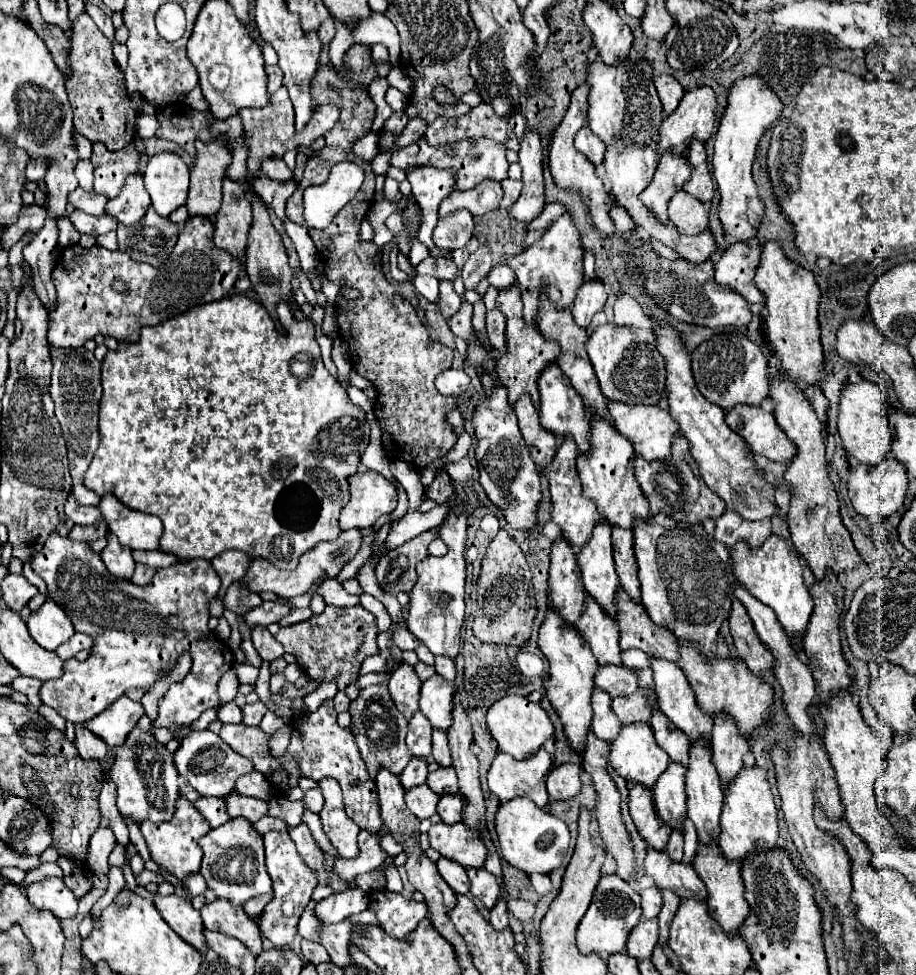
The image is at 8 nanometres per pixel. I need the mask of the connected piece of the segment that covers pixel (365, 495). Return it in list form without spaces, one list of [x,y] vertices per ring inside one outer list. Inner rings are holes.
[[[357,471],[349,479],[351,499],[341,511],[341,529],[371,527],[379,515],[397,507],[397,491],[389,479],[375,471]]]

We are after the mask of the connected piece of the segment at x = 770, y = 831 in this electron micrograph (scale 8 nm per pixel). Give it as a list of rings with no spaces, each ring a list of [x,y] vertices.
[[[759,765],[743,767],[743,771],[739,771],[739,775],[731,781],[731,787],[725,791],[719,847],[727,859],[743,861],[749,853],[773,849],[777,845],[777,839],[777,805],[767,779],[767,769]]]

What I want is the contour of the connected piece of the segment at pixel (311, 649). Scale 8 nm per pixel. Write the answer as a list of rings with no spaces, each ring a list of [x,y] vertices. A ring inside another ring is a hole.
[[[327,605],[321,615],[313,615],[309,621],[281,627],[279,633],[275,635],[275,639],[285,647],[285,651],[297,657],[297,663],[307,677],[331,681],[339,673],[339,689],[349,693],[351,699],[355,699],[359,693],[359,689],[353,683],[357,679],[363,659],[377,653],[377,647],[373,647],[375,637],[377,637],[375,615],[365,611],[361,605],[353,607]]]

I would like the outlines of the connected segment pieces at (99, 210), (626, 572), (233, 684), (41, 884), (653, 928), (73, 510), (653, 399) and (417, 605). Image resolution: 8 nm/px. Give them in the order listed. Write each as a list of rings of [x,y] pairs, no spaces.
[[[77,187],[73,193],[69,193],[69,201],[77,207],[77,209],[81,209],[81,211],[85,211],[87,215],[103,215],[105,213],[105,205],[107,205],[107,197],[103,197],[103,195],[99,195],[99,193],[87,193],[87,191],[83,191],[81,187]]]
[[[613,527],[613,555],[615,555],[615,569],[623,589],[629,593],[631,599],[641,603],[633,531],[627,531],[623,527]]]
[[[231,667],[223,677],[221,677],[221,683],[219,683],[219,699],[223,703],[229,703],[235,699],[237,695],[237,689],[239,689],[239,679],[237,679],[237,673],[235,673],[235,667]]]
[[[47,877],[43,881],[35,881],[27,887],[29,901],[45,911],[51,911],[59,919],[77,915],[77,899],[73,891],[63,883],[63,879]]]
[[[641,919],[629,935],[627,953],[633,955],[635,959],[647,959],[651,957],[651,951],[655,949],[657,943],[659,943],[659,921]]]
[[[71,493],[67,495],[65,513],[77,525],[93,525],[103,519],[97,507],[79,507],[79,503],[75,503],[75,495],[71,495]]]
[[[613,323],[601,325],[589,335],[587,353],[599,379],[601,391],[609,401],[621,401],[629,405],[659,403],[665,391],[665,363],[649,329],[619,327]]]
[[[453,495],[449,499],[451,511],[445,519],[445,523],[439,527],[439,537],[449,547],[447,555],[443,557],[431,557],[431,565],[423,565],[423,561],[417,563],[417,583],[409,591],[409,617],[407,627],[409,631],[421,639],[433,655],[449,655],[457,657],[459,653],[459,633],[465,619],[465,539],[467,539],[467,505]]]

